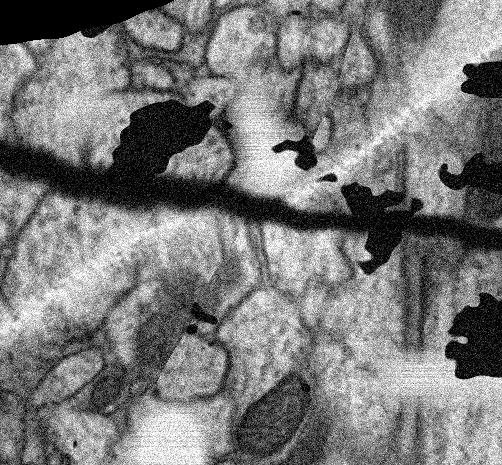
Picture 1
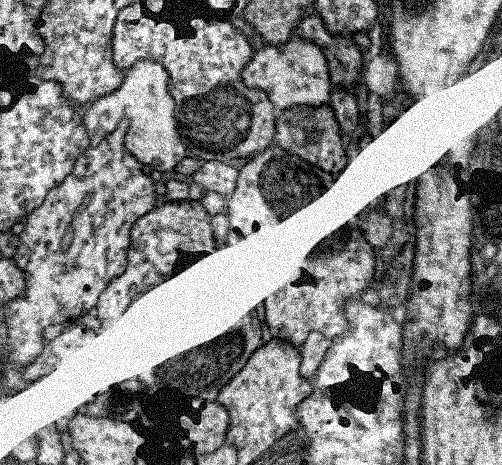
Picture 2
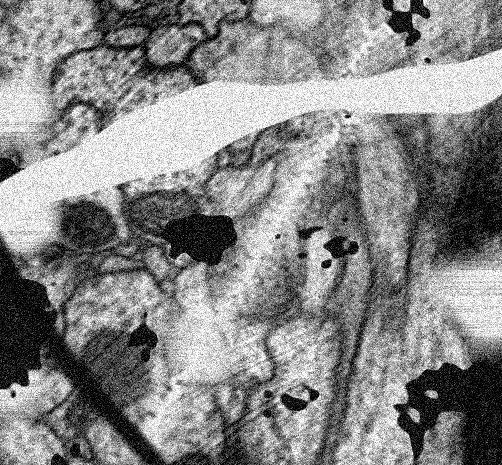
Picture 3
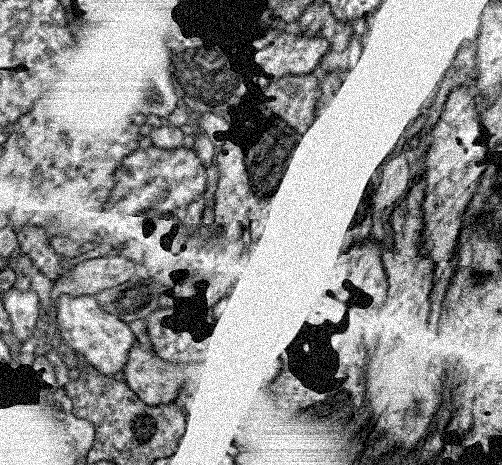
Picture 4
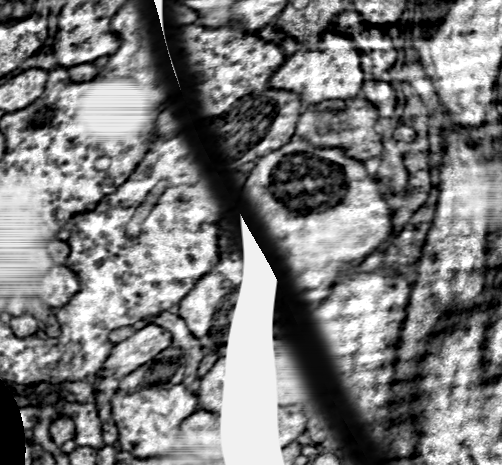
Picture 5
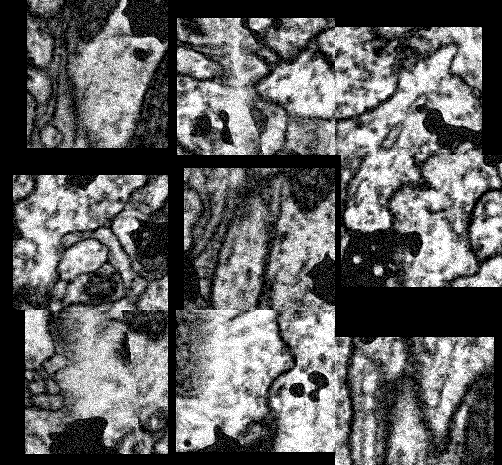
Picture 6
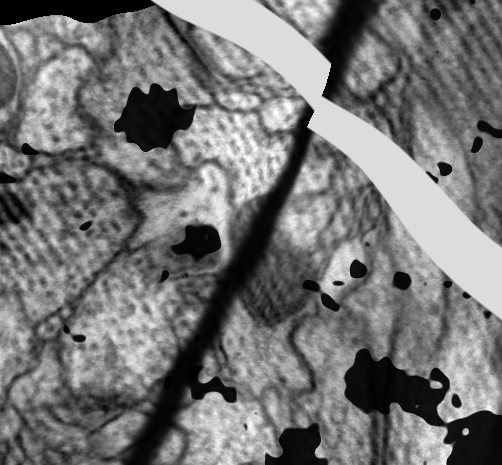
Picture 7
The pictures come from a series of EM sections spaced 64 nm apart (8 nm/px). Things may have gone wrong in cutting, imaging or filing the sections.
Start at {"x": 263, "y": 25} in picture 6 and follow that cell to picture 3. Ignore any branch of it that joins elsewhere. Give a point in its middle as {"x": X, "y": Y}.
{"x": 166, "y": 45}

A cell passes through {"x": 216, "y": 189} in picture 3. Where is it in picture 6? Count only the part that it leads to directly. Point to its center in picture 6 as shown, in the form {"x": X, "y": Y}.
{"x": 309, "y": 87}

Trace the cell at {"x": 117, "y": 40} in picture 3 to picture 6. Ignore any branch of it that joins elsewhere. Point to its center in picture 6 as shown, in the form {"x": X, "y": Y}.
{"x": 184, "y": 61}

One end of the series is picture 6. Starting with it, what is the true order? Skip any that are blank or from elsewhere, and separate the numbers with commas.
6, 5, 2, 1, 4, 7, 3

